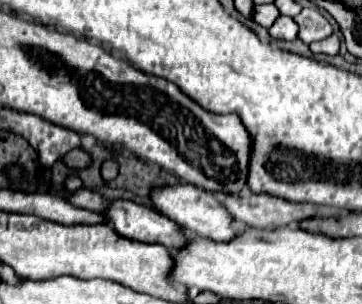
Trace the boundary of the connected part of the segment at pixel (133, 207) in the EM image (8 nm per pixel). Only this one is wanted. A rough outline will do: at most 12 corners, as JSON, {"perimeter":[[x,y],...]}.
{"perimeter":[[114,200],[106,218],[126,238],[180,250],[174,220],[136,202]]}

